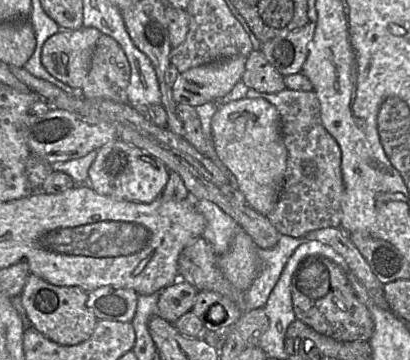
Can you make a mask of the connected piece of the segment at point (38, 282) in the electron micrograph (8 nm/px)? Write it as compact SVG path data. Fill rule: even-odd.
M30 273L19 297L31 326L57 344L80 344L90 338L96 327L98 319L87 307L88 292L79 287L53 285Z

